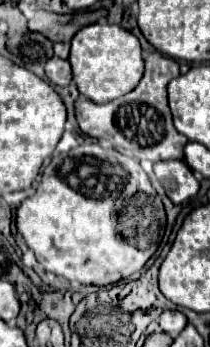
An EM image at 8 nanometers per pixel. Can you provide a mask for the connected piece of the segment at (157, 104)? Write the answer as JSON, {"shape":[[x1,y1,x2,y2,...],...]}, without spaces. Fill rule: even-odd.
{"shape":[[151,52,145,58,145,74,137,88,109,104,95,104,85,96,79,96,75,102,75,114,79,128,93,138,105,138,115,148,125,148,137,160,173,160,183,158,183,148,189,142,183,134,177,132,171,118,171,108,167,102,167,84,179,76,179,64,163,54],[139,118,143,118,143,128,139,128]]}

